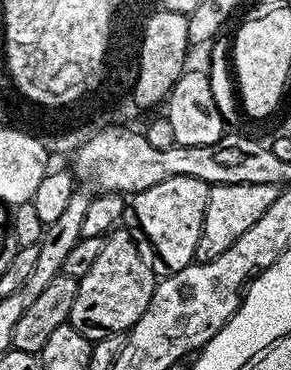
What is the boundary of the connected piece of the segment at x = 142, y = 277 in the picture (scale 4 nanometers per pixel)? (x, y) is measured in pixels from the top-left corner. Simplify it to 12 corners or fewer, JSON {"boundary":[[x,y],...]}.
{"boundary":[[105,236],[68,321],[92,341],[129,332],[156,275],[133,237]]}

